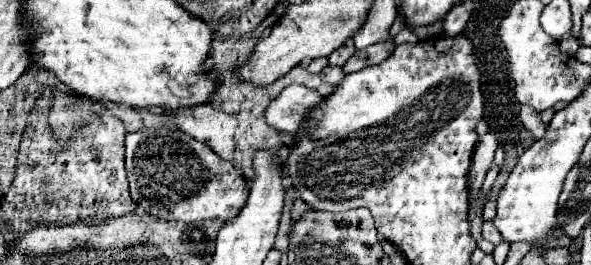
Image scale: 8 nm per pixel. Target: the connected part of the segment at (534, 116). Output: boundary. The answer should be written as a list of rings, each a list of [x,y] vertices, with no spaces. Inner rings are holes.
[[[521,106],[521,122],[527,130],[539,130],[539,138],[543,138],[547,126],[541,122],[539,118],[539,112],[531,106]]]

